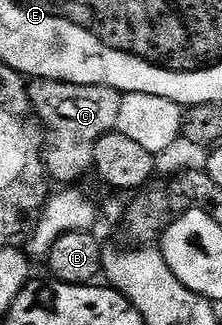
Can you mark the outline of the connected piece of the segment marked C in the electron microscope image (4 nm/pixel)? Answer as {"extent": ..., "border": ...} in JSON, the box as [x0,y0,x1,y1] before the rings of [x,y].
{"extent":[28,79,122,186],"border":[[[31,79],[28,84],[30,101],[34,107],[34,113],[42,121],[44,129],[44,159],[46,161],[46,175],[51,181],[59,180],[59,185],[70,186],[87,171],[94,167],[94,155],[96,154],[96,142],[104,138],[104,134],[115,131],[120,118],[120,102],[122,96],[115,88],[109,88],[106,84],[69,84],[63,80],[39,80]]]}

